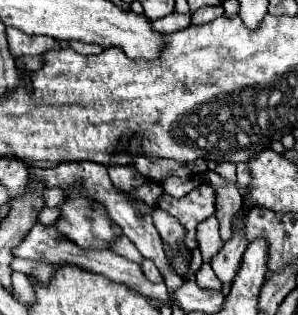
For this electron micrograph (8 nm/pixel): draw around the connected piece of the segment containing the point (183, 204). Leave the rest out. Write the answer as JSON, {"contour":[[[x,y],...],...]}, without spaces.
{"contour":[[[202,183],[182,199],[174,199],[164,193],[158,205],[182,221],[182,225],[186,227],[186,245],[194,249],[196,247],[194,233],[198,223],[214,215],[214,189],[210,183]]]}

